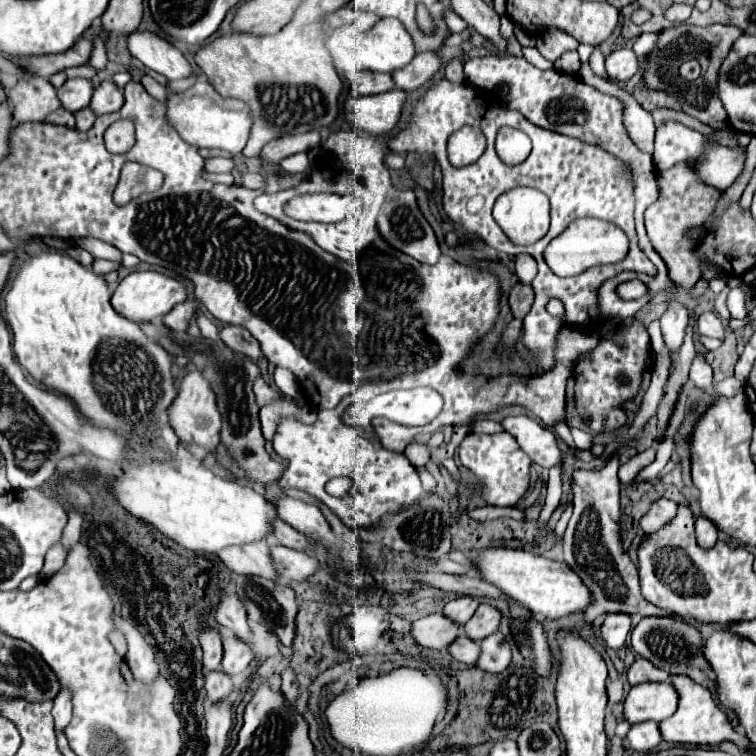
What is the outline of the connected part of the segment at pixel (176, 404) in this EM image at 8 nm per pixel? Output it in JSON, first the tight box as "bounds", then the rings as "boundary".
{"bounds":[169,369,221,451],"boundary":[[[197,369],[189,371],[181,379],[179,393],[169,405],[169,425],[173,427],[173,431],[181,441],[195,441],[215,451],[219,443],[219,431],[221,431],[221,413],[217,407],[217,395],[213,395],[213,389],[209,387],[209,381],[201,375],[201,371]]]}

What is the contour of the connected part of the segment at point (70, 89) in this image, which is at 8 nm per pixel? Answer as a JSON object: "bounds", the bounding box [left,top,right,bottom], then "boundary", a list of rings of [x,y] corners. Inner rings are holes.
{"bounds":[59,77,95,113],"boundary":[[[83,77],[67,79],[63,87],[59,89],[59,99],[61,99],[63,109],[77,113],[79,109],[89,105],[93,91],[95,91],[95,85],[91,79],[83,79]]]}

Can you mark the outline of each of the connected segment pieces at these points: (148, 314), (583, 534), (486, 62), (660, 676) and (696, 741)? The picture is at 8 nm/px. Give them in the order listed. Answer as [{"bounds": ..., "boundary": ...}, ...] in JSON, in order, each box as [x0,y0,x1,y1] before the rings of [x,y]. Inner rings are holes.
[{"bounds":[111,271,187,321],"boundary":[[[135,271],[119,283],[119,287],[111,297],[111,305],[117,307],[115,309],[117,313],[121,313],[131,321],[151,321],[167,315],[177,303],[185,299],[187,299],[187,287],[181,281],[157,271]]]},{"bounds":[563,457,667,621],"boundary":[[[613,457],[601,471],[575,469],[571,475],[573,491],[573,515],[571,523],[563,535],[563,555],[565,563],[579,575],[579,579],[589,587],[595,597],[585,611],[587,621],[597,619],[603,613],[629,613],[633,617],[667,615],[663,609],[645,601],[639,591],[637,567],[625,555],[619,541],[619,479],[617,479],[619,459]]]},{"bounds":[465,55,671,325],"boundary":[[[489,55],[489,57],[469,59],[465,63],[465,83],[475,85],[477,89],[493,89],[499,83],[507,85],[509,87],[509,93],[503,99],[503,107],[505,109],[519,111],[525,119],[529,119],[529,123],[533,123],[533,125],[537,125],[541,129],[549,129],[549,131],[555,131],[555,133],[561,133],[561,135],[567,135],[567,137],[577,137],[581,141],[587,141],[591,145],[597,145],[597,147],[605,149],[615,159],[621,159],[621,163],[625,163],[627,167],[630,167],[635,189],[636,204],[634,218],[638,243],[646,254],[649,253],[649,259],[657,267],[657,275],[651,277],[651,275],[643,275],[643,273],[634,271],[623,271],[617,277],[607,279],[607,283],[603,283],[601,289],[597,291],[597,307],[599,307],[603,319],[609,325],[619,325],[625,319],[633,317],[641,309],[641,305],[645,305],[649,301],[649,295],[643,297],[641,301],[623,301],[623,299],[619,299],[617,293],[615,293],[615,287],[621,281],[641,279],[653,291],[667,289],[671,285],[671,279],[667,275],[667,267],[659,259],[659,255],[655,253],[644,224],[644,212],[646,208],[659,197],[656,167],[654,166],[653,157],[641,153],[633,145],[633,141],[629,139],[629,135],[627,135],[627,131],[625,131],[625,127],[621,123],[621,115],[623,115],[621,103],[615,97],[603,95],[601,91],[597,91],[595,87],[583,83],[581,79],[577,79],[573,75],[559,73],[555,69],[541,71],[541,69],[533,67],[531,63],[527,63],[523,57],[511,57],[511,55],[503,55],[503,57]]]},{"bounds":[627,657,667,685],"boundary":[[[637,657],[635,663],[627,671],[627,677],[629,677],[629,685],[637,685],[637,683],[645,683],[645,681],[665,681],[667,673],[657,669],[655,665],[651,665],[647,659]]]},{"bounds":[659,675,754,754],"boundary":[[[673,675],[673,683],[675,683],[675,689],[679,693],[679,709],[669,719],[663,719],[659,723],[663,741],[677,743],[677,745],[689,743],[689,745],[709,745],[709,747],[715,747],[723,741],[733,741],[742,754],[754,751],[754,746],[747,738],[744,727],[738,723],[733,728],[727,713],[715,703],[709,689],[701,687],[699,683],[695,683],[687,675]]]}]

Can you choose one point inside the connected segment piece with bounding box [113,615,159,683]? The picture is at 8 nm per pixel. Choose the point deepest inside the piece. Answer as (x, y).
(140, 657)

